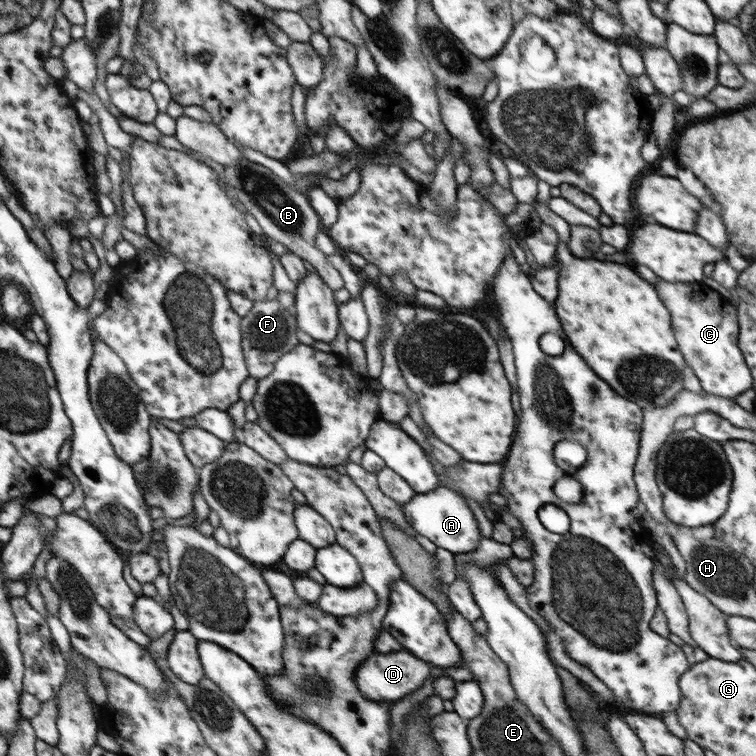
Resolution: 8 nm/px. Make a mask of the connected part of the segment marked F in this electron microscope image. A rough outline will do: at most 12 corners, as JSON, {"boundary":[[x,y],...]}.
{"boundary":[[255,300],[241,318],[249,376],[266,378],[299,344],[292,308]]}

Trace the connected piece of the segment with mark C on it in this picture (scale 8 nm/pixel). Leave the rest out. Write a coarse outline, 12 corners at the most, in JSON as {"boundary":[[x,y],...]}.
{"boundary":[[657,278],[703,390],[753,388],[737,308],[701,281]]}

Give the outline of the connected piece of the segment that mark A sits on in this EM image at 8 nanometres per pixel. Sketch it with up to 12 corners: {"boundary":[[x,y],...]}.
{"boundary":[[448,487],[403,505],[418,534],[454,555],[483,536],[466,500]]}

